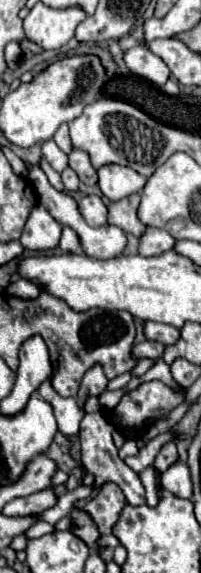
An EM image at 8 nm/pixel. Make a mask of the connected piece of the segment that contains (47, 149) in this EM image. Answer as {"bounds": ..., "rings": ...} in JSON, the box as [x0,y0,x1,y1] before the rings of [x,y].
{"bounds":[42,140,68,172],"rings":[[[54,140],[42,142],[42,156],[48,160],[48,164],[50,164],[56,172],[62,172],[62,170],[68,166],[68,156],[56,146]]]}

